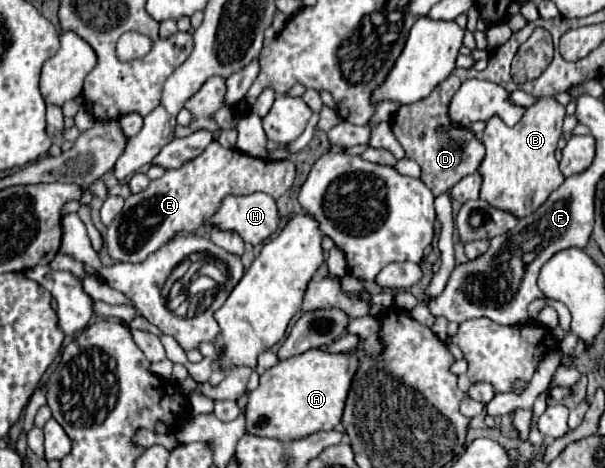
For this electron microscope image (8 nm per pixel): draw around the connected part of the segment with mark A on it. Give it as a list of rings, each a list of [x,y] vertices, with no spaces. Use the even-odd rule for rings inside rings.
[[[310,349],[280,361],[260,377],[260,385],[250,393],[246,405],[246,431],[260,437],[300,439],[316,431],[334,429],[344,411],[352,379],[360,367],[356,355]]]

